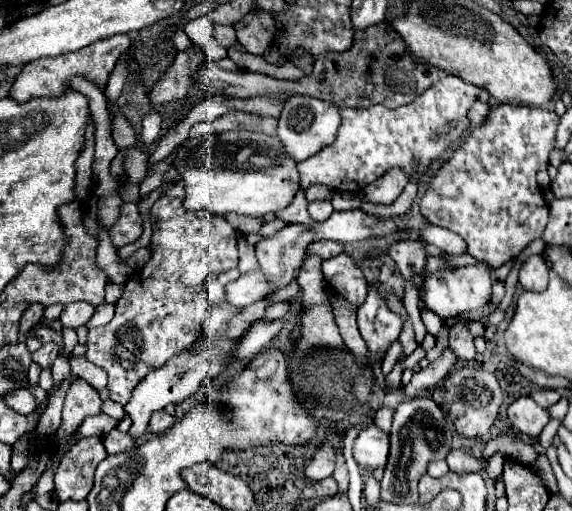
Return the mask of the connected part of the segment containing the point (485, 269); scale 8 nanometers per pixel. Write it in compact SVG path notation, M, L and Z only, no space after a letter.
M479 261L477 265L467 265L467 267L457 267L451 271L437 271L433 275L429 275L423 283L425 289L425 303L427 307L437 313L441 319L453 319L465 311L473 311L483 307L485 303L489 303L491 299L491 285L493 281L497 281L491 275L491 265Z

